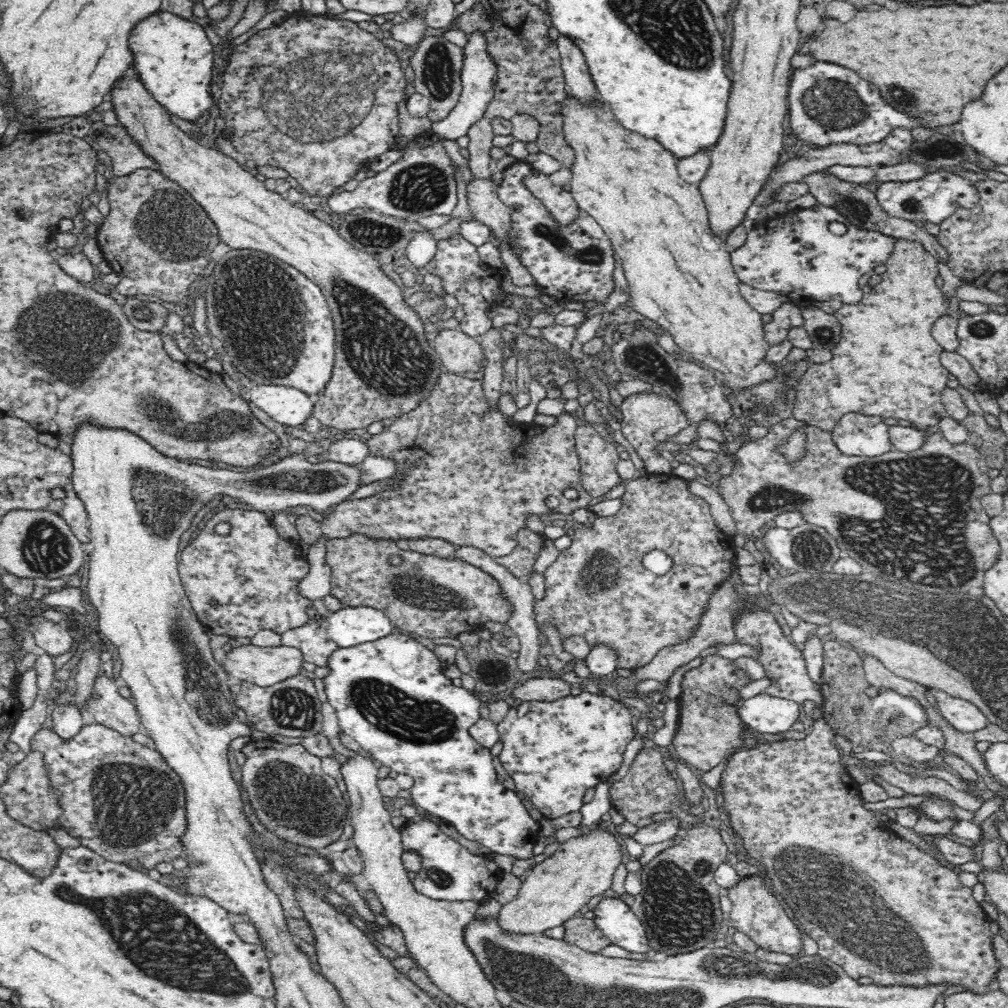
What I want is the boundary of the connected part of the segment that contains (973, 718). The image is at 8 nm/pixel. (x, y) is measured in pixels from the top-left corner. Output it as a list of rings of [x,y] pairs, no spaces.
[[[935,690],[934,696],[942,717],[961,734],[971,735],[988,726],[989,722],[978,706],[943,691]]]

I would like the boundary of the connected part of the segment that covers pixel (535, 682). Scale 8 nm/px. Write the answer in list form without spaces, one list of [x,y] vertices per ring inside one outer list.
[[[558,676],[526,678],[510,694],[521,701],[555,702],[571,694],[571,686]]]

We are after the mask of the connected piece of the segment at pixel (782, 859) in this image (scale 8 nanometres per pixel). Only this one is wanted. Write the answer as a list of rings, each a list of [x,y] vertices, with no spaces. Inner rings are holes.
[[[820,718],[814,722],[814,732],[804,740],[784,740],[760,744],[752,750],[735,752],[720,778],[725,808],[732,824],[732,831],[742,838],[745,852],[761,862],[767,877],[772,880],[774,890],[782,896],[792,912],[792,918],[798,928],[804,928],[804,934],[818,944],[818,955],[838,964],[853,979],[869,976],[872,983],[882,986],[910,985],[921,987],[946,983],[948,986],[965,986],[966,991],[983,993],[990,990],[990,982],[1001,968],[992,948],[991,919],[986,915],[982,905],[972,895],[972,889],[962,884],[958,873],[940,865],[932,854],[920,851],[914,844],[901,839],[888,826],[878,820],[878,814],[862,806],[859,784],[847,768],[842,766],[840,748],[834,742],[835,734],[827,723]]]

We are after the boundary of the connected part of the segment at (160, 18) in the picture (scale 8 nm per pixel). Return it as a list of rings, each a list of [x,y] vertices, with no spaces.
[[[158,11],[149,14],[134,26],[134,34],[130,34],[130,50],[134,54],[132,66],[139,81],[146,90],[164,107],[170,114],[192,121],[207,113],[213,105],[211,85],[214,82],[214,53],[204,28],[190,19],[172,14],[170,11]]]

